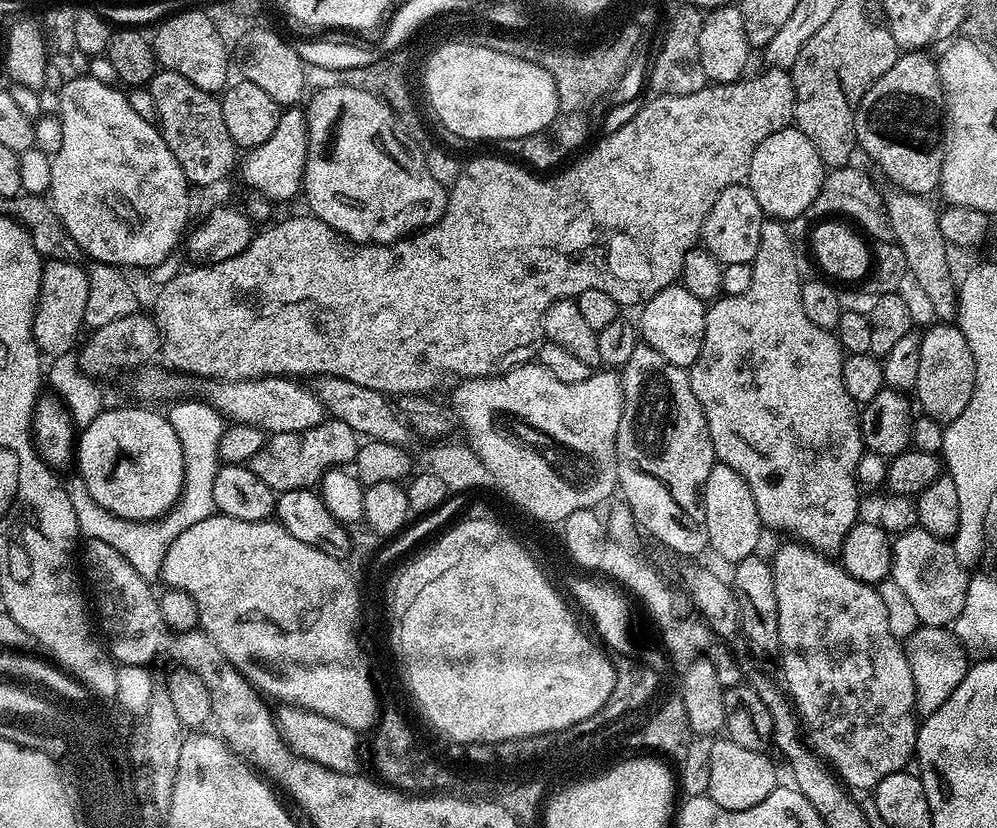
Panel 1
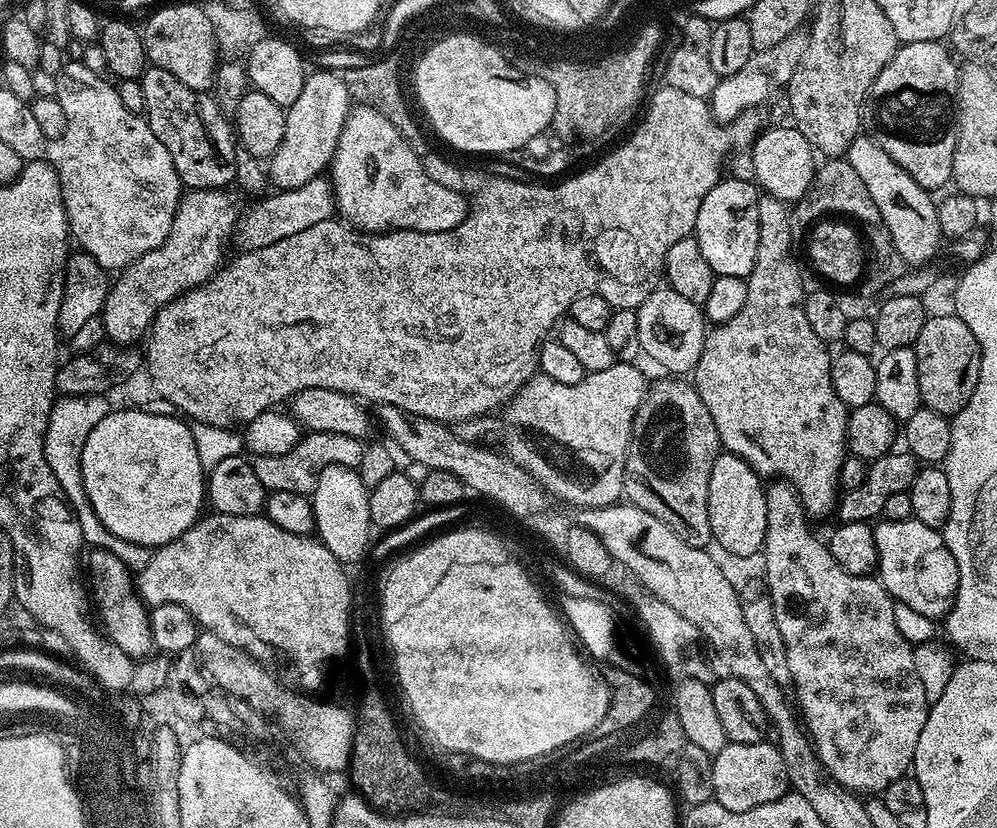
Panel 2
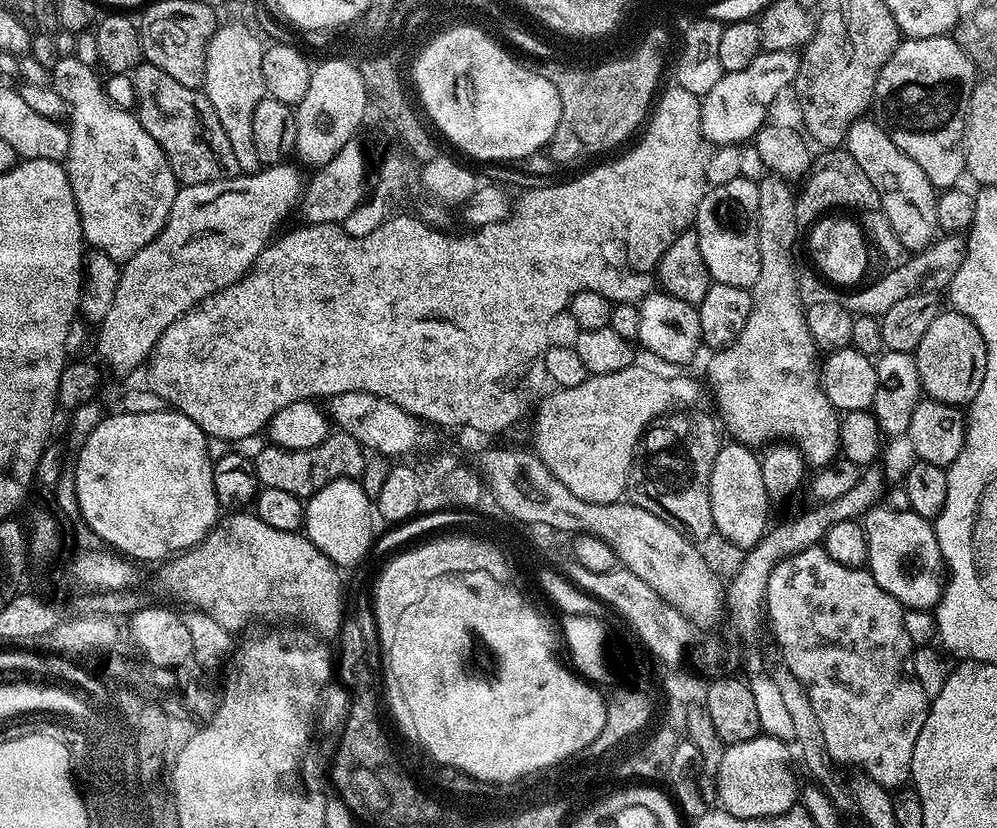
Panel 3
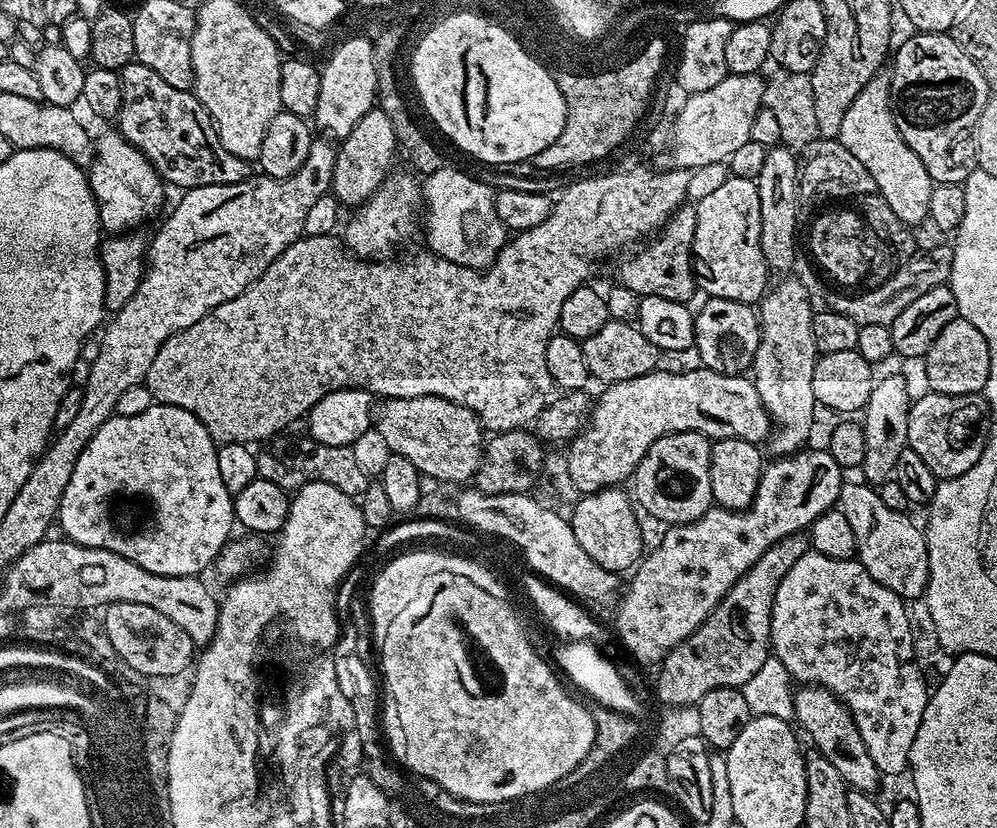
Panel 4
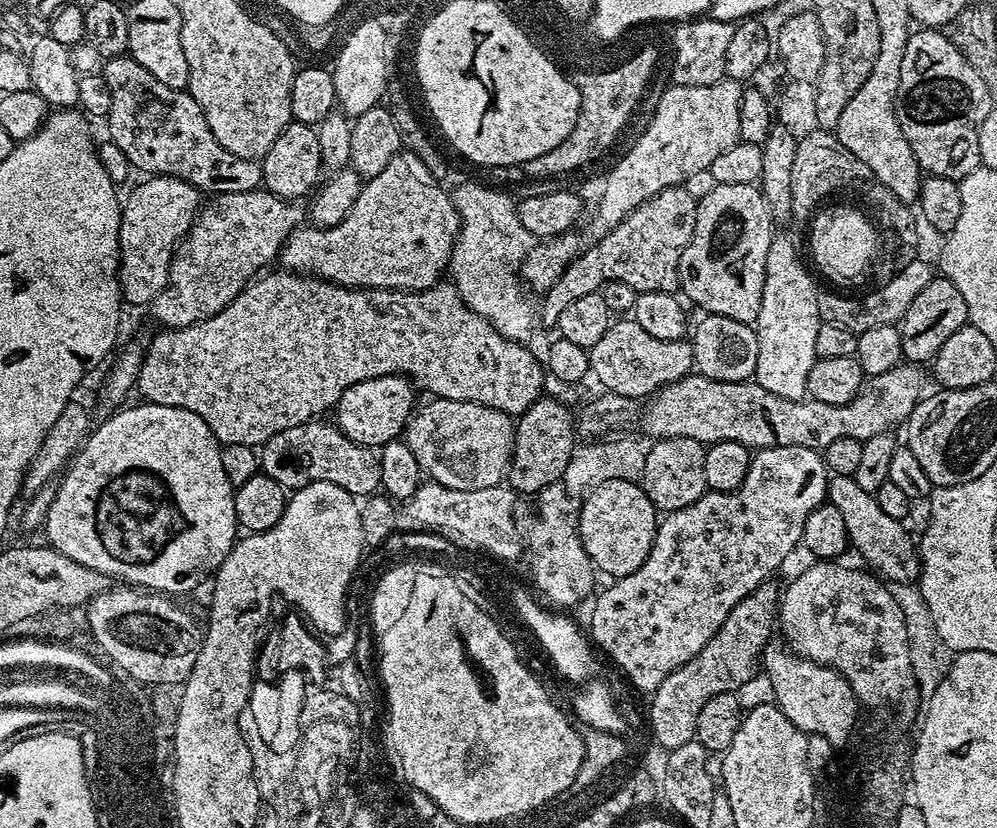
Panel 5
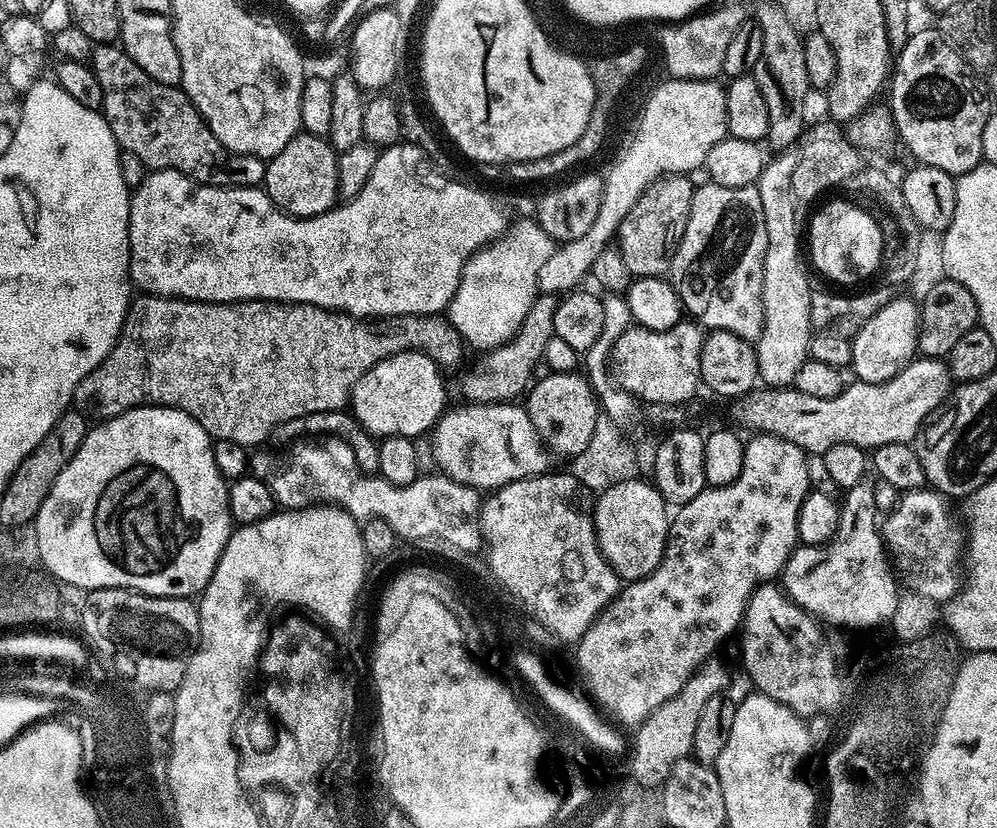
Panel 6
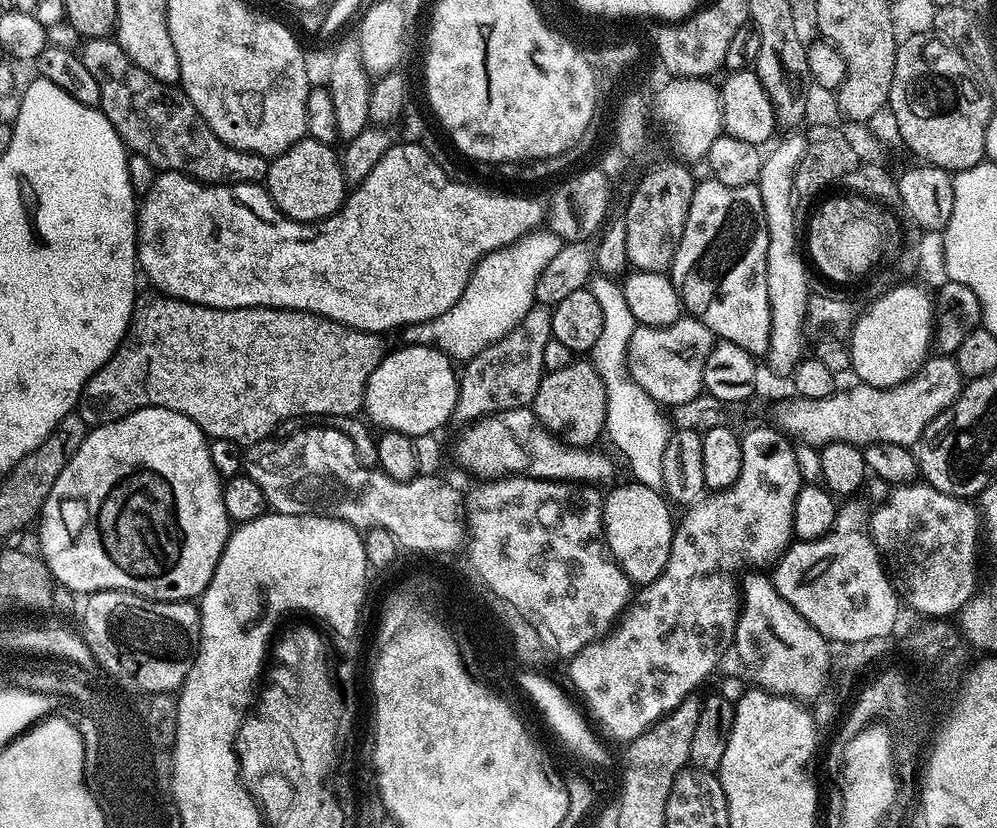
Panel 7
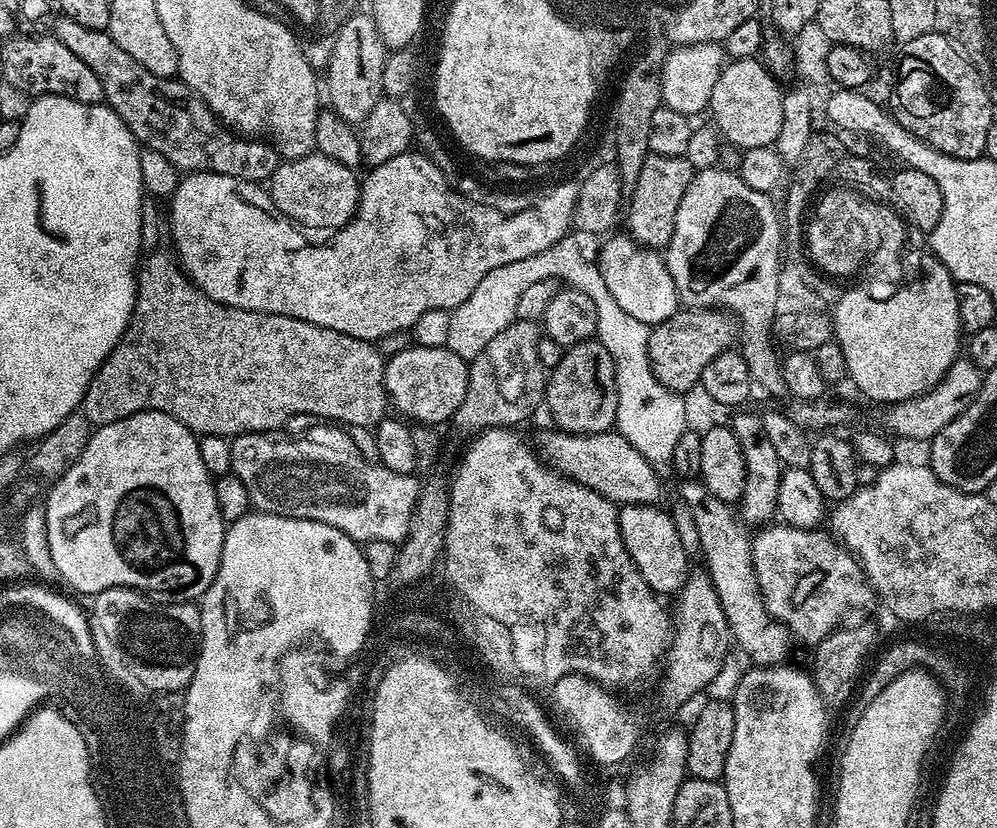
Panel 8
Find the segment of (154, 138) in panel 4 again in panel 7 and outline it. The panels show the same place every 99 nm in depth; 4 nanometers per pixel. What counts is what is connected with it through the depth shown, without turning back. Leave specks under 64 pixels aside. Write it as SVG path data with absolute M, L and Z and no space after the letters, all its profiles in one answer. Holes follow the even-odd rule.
M112 38L85 39L79 45L78 55L82 66L90 70L90 74L98 82L100 91L99 109L104 117L114 126L114 130L124 139L125 145L135 155L146 158L157 170L166 172L183 172L185 176L192 176L195 180L201 180L203 184L260 184L267 181L269 157L259 156L253 152L243 152L237 148L232 148L198 114L194 102L184 93L183 88L158 82L142 66L138 66L122 50L122 46L117 44Z

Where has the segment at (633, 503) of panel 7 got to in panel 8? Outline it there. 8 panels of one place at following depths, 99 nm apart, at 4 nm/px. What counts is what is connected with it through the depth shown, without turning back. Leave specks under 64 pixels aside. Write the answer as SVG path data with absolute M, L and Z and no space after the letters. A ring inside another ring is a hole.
M626 504L619 509L620 533L622 542L634 562L638 566L638 574L642 574L649 588L657 594L675 594L679 592L684 581L690 575L688 551L682 546L682 538L678 538L678 530L674 526L671 515L663 512L660 506Z

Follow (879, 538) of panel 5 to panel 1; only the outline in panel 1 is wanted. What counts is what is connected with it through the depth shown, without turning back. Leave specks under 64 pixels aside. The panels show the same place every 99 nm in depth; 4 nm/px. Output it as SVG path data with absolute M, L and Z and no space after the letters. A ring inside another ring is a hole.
M919 526L899 533L892 540L892 570L890 578L901 587L911 601L916 616L925 627L941 628L953 625L966 602L968 572L960 565L955 547L940 540Z

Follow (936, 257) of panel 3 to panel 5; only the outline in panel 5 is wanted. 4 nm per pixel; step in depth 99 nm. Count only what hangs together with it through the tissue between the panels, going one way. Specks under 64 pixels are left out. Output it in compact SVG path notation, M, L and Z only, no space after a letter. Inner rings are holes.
M923 258L904 265L886 284L860 296L844 296L836 292L819 291L818 312L821 323L845 326L860 335L877 326L899 323L909 309L910 303L929 285L934 278L934 268Z

